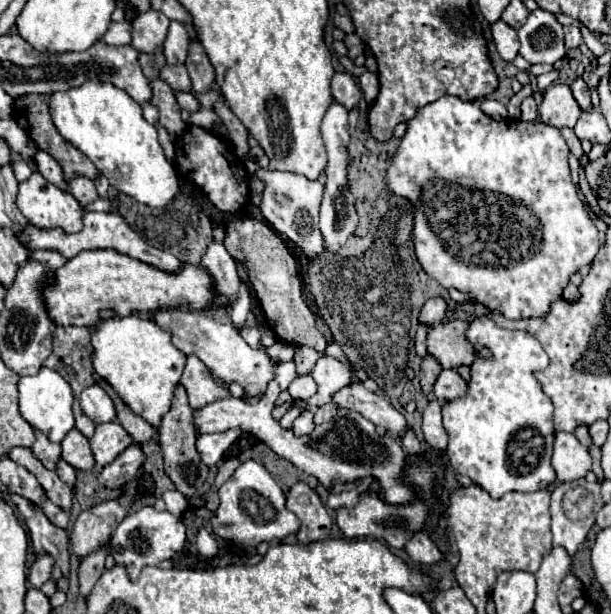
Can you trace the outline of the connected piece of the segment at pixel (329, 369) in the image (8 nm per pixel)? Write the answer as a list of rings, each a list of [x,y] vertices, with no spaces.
[[[324,355],[312,369],[312,377],[318,383],[318,393],[314,395],[314,399],[320,401],[314,405],[326,405],[332,401],[332,395],[336,391],[350,385],[350,381],[364,381],[368,375],[354,365],[344,365],[334,357]]]

